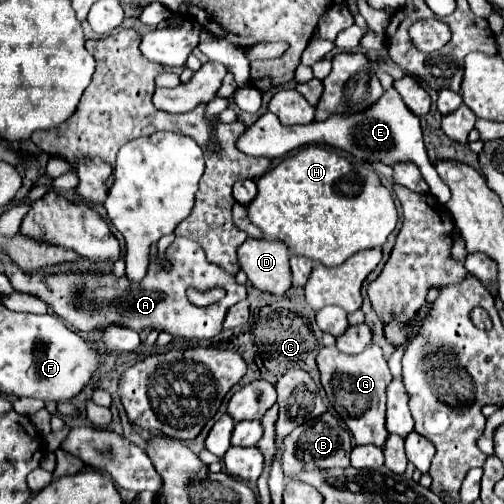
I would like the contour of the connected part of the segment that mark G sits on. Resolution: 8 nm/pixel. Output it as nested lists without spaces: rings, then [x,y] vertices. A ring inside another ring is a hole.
[[[368,344],[364,352],[356,356],[342,354],[336,346],[320,348],[316,352],[316,364],[320,370],[320,382],[326,396],[332,402],[332,408],[350,428],[356,444],[374,444],[384,450],[384,442],[388,438],[386,430],[386,386],[392,382],[392,374],[388,370],[382,348],[376,344]],[[350,408],[360,408],[364,414],[350,420]]]

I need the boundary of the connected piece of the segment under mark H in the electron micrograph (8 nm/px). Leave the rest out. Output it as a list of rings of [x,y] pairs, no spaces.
[[[308,146],[298,154],[284,158],[278,166],[268,170],[262,178],[256,180],[240,180],[234,184],[234,198],[240,204],[248,204],[248,218],[268,236],[282,240],[292,254],[306,256],[310,260],[322,262],[324,266],[340,266],[352,254],[378,248],[386,242],[390,232],[398,224],[398,212],[392,200],[392,194],[382,186],[380,178],[372,170],[362,170],[362,176],[354,170],[352,162],[338,156],[336,152]]]

